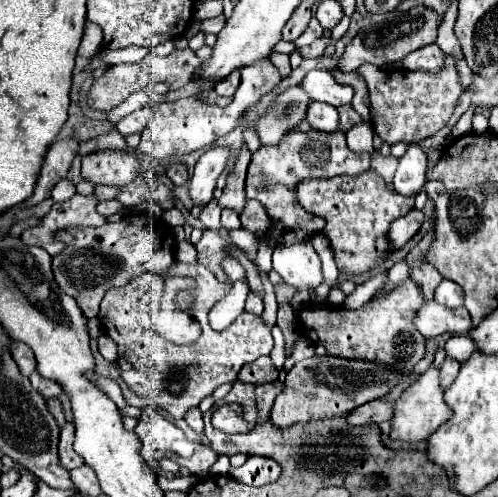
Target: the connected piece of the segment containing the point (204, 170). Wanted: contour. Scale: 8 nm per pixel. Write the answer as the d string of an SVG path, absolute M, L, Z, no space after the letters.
M212 148L200 156L200 160L196 162L196 168L194 168L194 176L190 180L192 204L198 204L204 208L212 200L214 188L216 188L216 178L224 170L226 158L228 158L226 148Z

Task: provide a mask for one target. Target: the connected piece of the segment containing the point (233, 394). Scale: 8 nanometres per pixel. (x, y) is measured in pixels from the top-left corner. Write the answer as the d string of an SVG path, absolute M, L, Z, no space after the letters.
M236 380L232 390L220 402L238 402L238 404L254 404L254 386Z

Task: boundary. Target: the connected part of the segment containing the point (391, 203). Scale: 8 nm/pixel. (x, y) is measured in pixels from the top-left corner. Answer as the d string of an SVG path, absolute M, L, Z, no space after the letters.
M366 170L358 176L334 176L328 180L302 180L296 188L300 204L326 220L324 234L334 252L336 266L342 274L358 276L378 264L382 264L394 248L390 248L388 232L390 224L406 216L414 208L414 196L402 196L394 192L394 186L384 182L374 170Z

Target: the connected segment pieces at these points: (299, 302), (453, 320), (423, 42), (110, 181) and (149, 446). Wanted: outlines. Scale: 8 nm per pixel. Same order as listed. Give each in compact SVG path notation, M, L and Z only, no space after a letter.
M312 240L286 248L274 248L272 264L280 278L296 290L292 298L294 310L300 312L302 308L308 308L310 290L322 284L322 266L316 250L312 248Z
M434 300L420 308L414 324L426 338L434 338L434 336L440 336L444 332L466 334L472 328L470 314L466 312L464 306L450 310L446 306L436 304Z
M416 6L410 12L396 12L394 16L390 16L384 22L378 22L378 24L372 24L368 28L362 28L352 38L352 42L346 46L342 58L336 64L336 70L350 72L350 70L360 68L366 62L370 62L374 66L384 66L384 64L400 62L410 52L420 50L420 48L432 44L436 40L436 34L438 34L438 22L436 22L434 12L430 12L428 8Z
M96 152L82 158L82 180L106 186L126 186L140 174L142 162L128 152Z
M154 406L142 408L142 414L138 416L138 424L136 424L134 432L136 432L136 436L138 436L140 444L142 444L140 456L142 456L146 462L150 462L150 464L158 462L160 458L170 458L170 460L174 460L176 464L188 468L188 470L196 476L196 474L200 474L200 472L210 472L212 464L218 460L218 454L216 454L212 448L208 448L208 446L204 446L204 444L200 444L200 442L188 440L186 434L184 434L180 428L176 428L170 420L166 420Z

